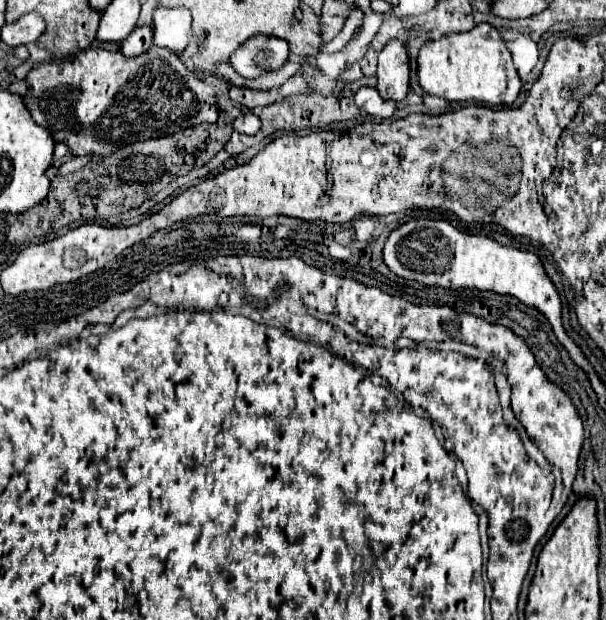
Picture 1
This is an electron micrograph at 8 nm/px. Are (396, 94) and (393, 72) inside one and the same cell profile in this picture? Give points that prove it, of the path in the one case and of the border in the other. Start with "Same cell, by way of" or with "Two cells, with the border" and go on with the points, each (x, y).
Same cell, by way of (397, 83)

